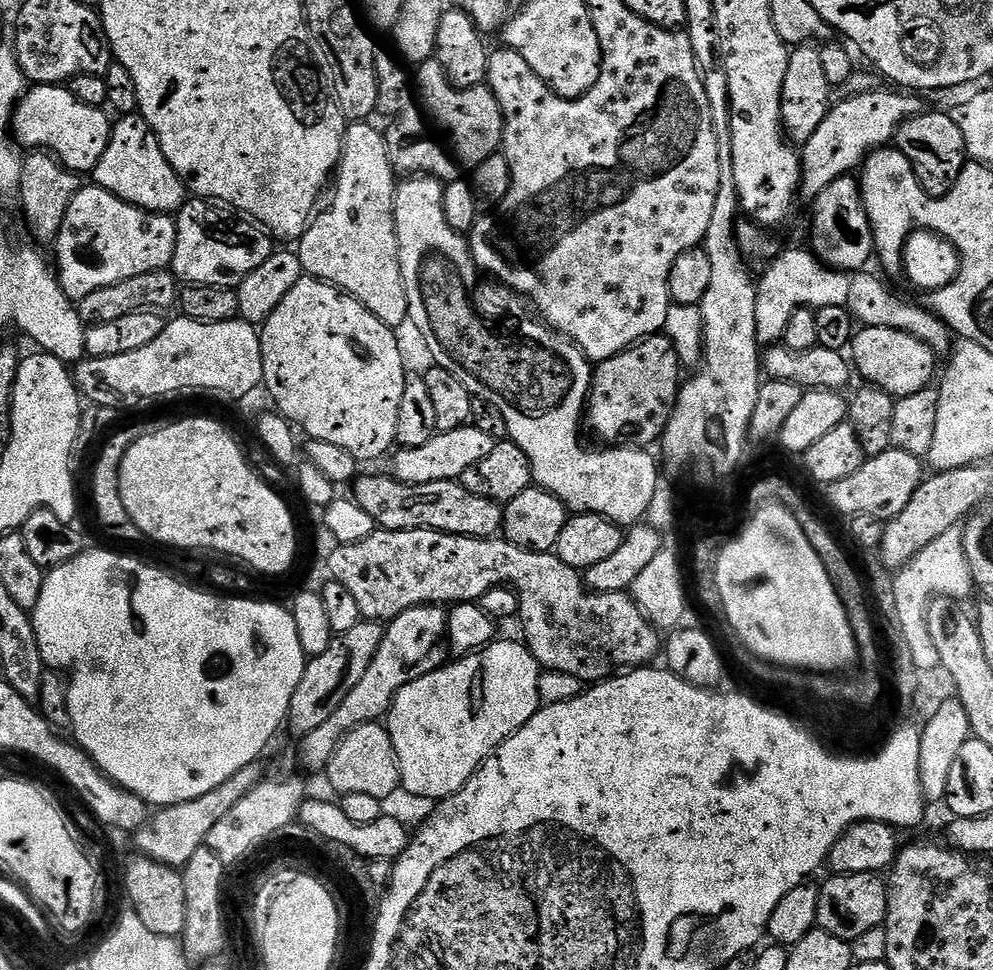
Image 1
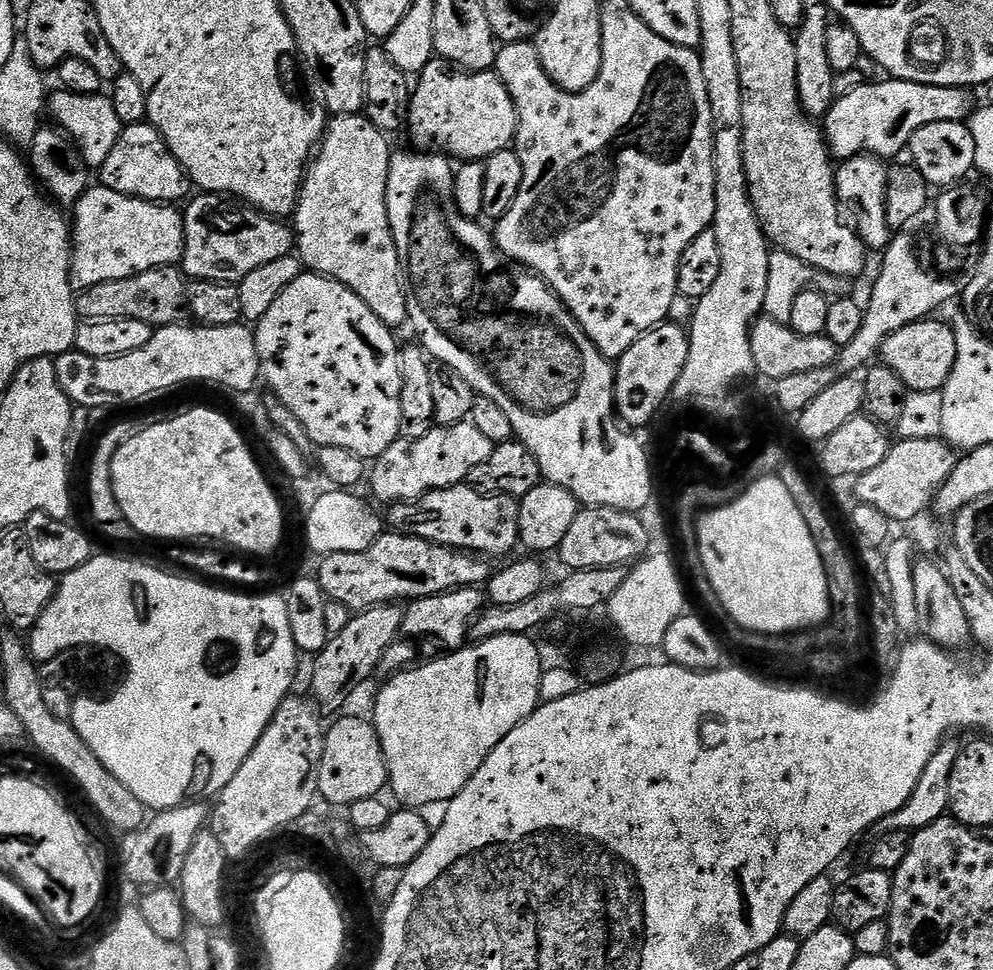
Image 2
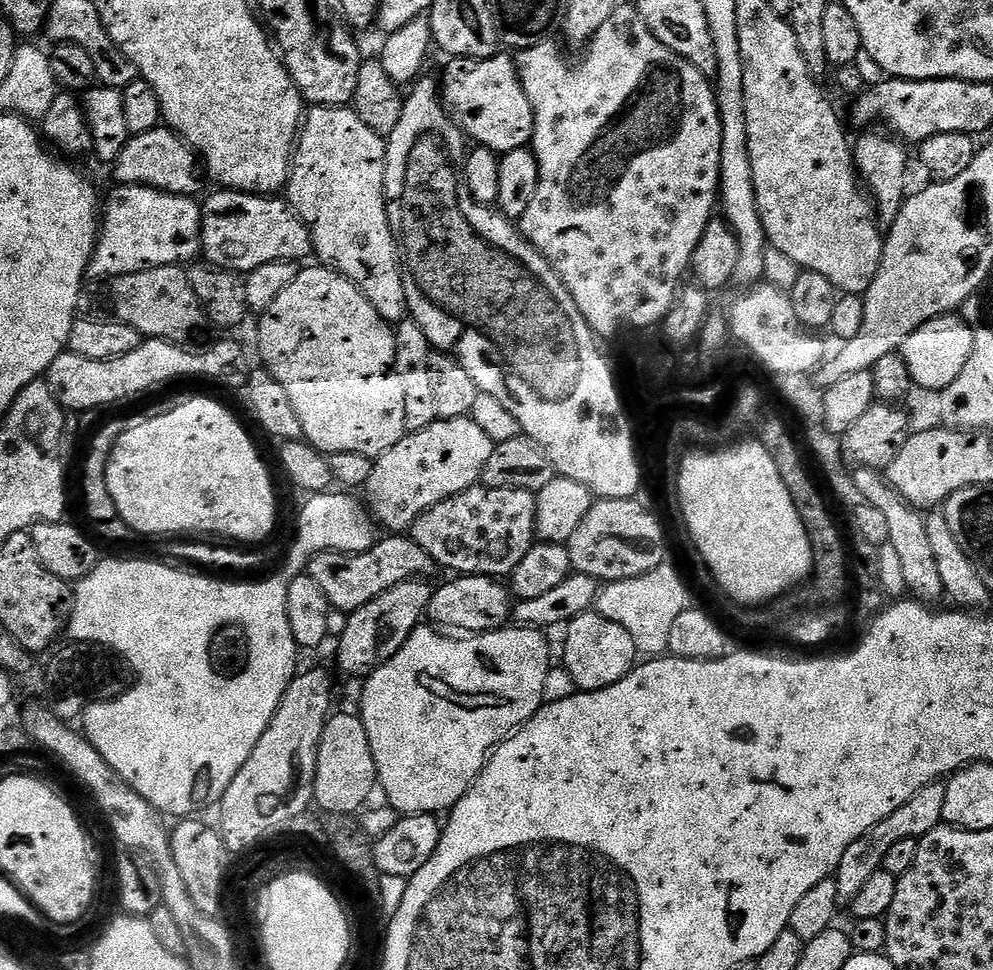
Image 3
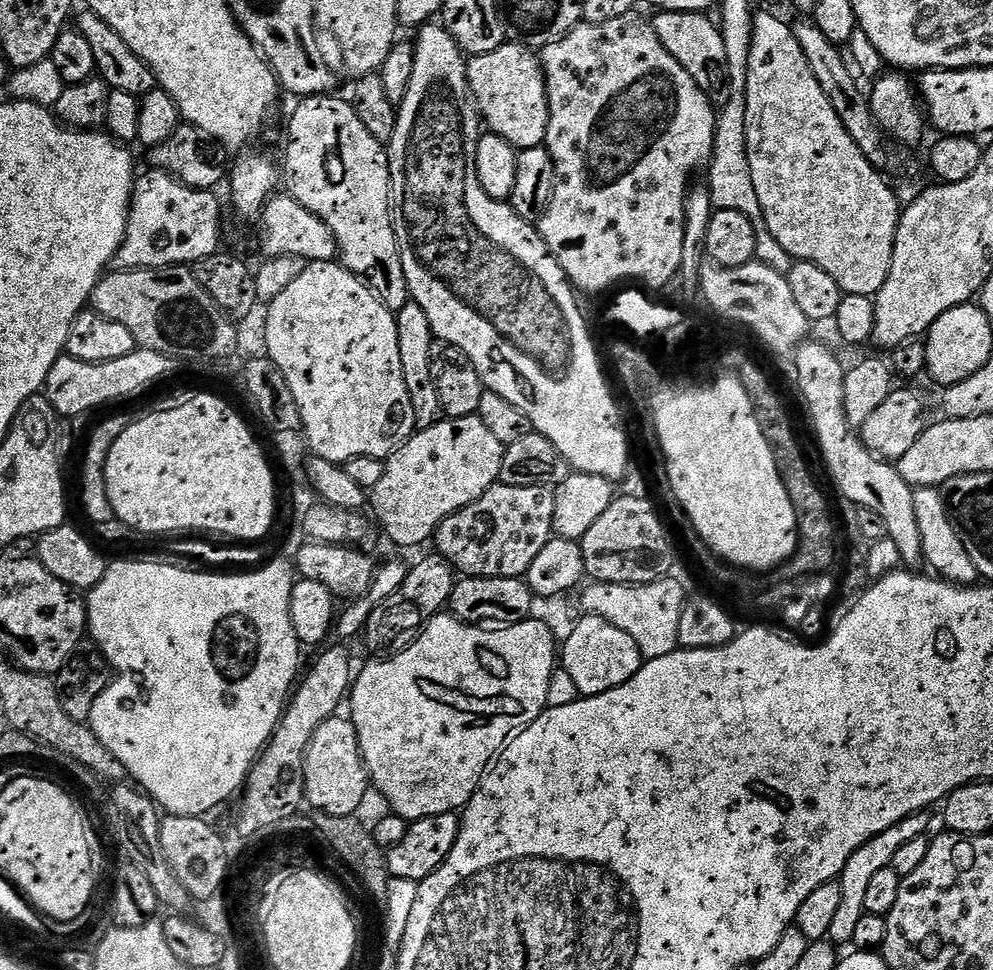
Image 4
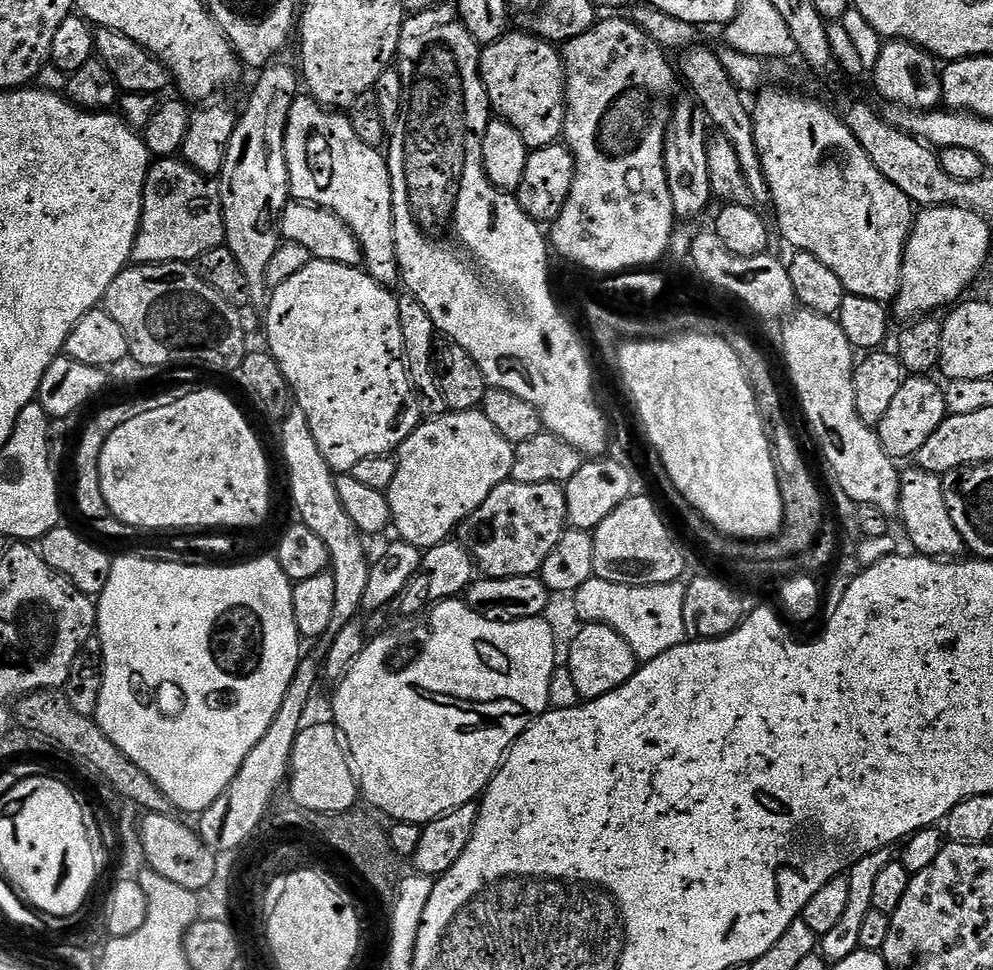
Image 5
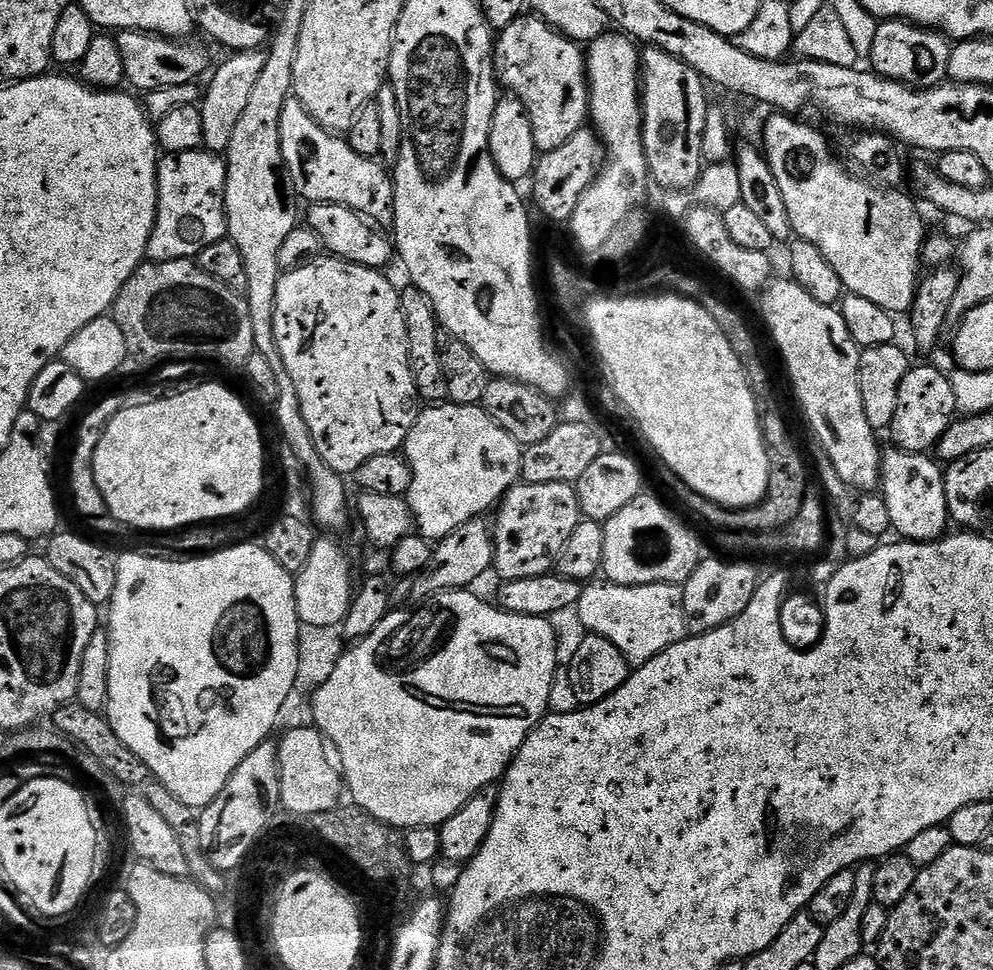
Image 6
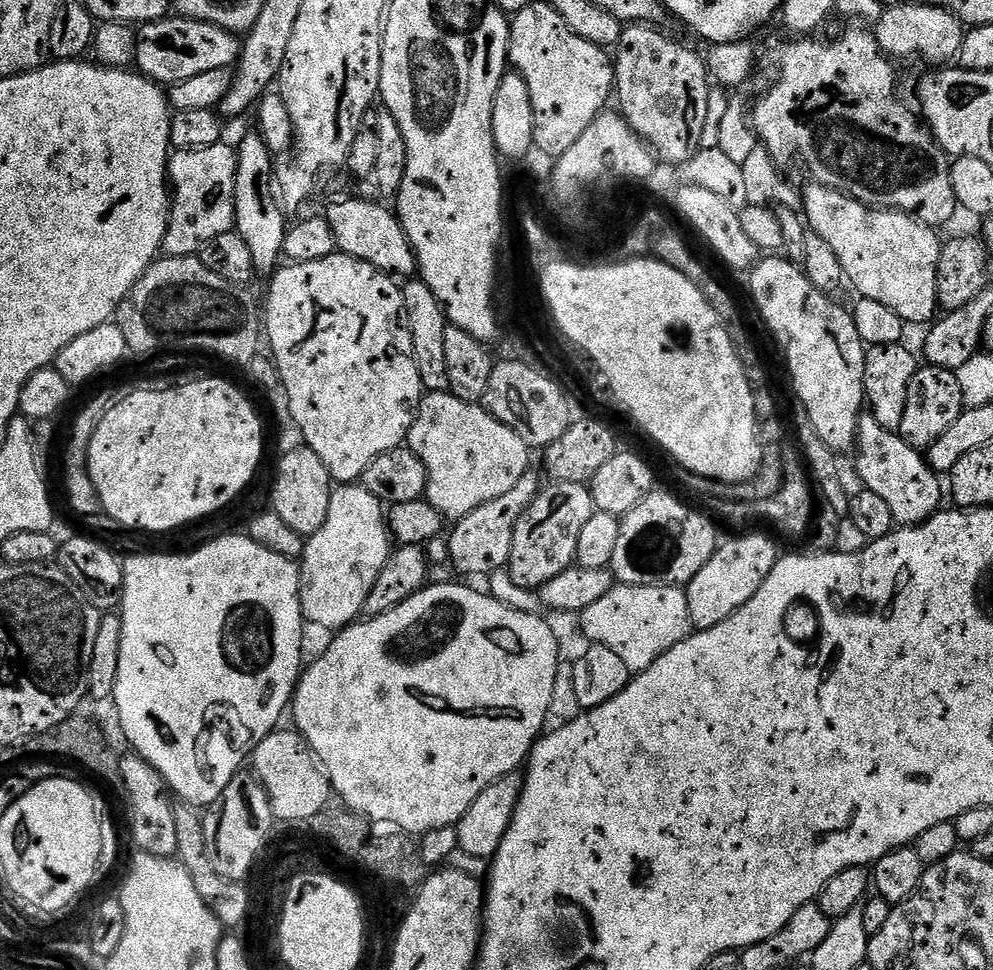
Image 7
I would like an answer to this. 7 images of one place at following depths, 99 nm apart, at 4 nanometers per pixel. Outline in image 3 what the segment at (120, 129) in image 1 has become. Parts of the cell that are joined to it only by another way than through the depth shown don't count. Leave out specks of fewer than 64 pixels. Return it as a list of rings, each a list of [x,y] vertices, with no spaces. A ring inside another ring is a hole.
[[[167,126],[146,130],[146,134],[129,136],[122,154],[118,154],[114,171],[116,171],[115,183],[120,186],[141,184],[147,188],[157,188],[160,192],[179,196],[196,198],[201,195],[201,169],[198,167],[198,157],[190,145]]]

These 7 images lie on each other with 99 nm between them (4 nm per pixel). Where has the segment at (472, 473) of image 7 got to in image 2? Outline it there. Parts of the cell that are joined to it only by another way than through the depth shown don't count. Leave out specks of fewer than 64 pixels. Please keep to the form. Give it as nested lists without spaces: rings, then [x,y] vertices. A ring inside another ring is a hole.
[[[470,422],[454,426],[439,426],[417,440],[395,440],[381,456],[376,457],[370,468],[372,492],[384,503],[391,506],[409,500],[417,500],[428,492],[439,488],[449,488],[467,481],[470,470],[490,458],[493,445]]]

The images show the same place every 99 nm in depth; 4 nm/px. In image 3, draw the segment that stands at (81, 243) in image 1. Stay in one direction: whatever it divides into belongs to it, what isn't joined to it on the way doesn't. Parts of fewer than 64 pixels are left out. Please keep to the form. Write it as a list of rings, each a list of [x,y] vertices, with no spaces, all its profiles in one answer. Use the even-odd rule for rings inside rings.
[[[126,184],[113,187],[113,189],[113,192],[106,196],[106,203],[102,208],[96,249],[92,251],[92,257],[88,263],[87,275],[89,277],[97,276],[97,281],[103,282],[109,276],[125,276],[147,268],[171,264],[184,266],[201,255],[200,204],[193,197],[160,192],[157,188],[147,188],[141,184]]]

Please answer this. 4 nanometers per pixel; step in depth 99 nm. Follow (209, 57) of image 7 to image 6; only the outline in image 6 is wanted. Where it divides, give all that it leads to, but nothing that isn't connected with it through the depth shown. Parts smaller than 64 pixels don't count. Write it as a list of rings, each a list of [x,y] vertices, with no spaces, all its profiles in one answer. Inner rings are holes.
[[[120,30],[115,33],[115,38],[118,50],[122,53],[122,62],[126,66],[126,81],[137,88],[137,93],[147,94],[166,86],[194,84],[201,79],[199,76],[204,71],[209,71],[208,52],[204,48],[187,48],[184,45],[187,43],[151,32]]]

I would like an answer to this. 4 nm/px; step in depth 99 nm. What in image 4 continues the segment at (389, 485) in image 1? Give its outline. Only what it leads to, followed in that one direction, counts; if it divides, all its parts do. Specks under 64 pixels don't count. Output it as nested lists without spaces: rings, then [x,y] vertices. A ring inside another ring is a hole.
[[[497,482],[482,498],[441,522],[434,537],[435,551],[464,576],[527,577],[542,546],[554,539],[555,497],[548,486],[506,486]]]

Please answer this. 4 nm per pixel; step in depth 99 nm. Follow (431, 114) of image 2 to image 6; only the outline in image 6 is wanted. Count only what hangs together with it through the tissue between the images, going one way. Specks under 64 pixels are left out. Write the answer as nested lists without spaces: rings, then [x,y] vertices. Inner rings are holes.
[[[535,14],[519,16],[510,26],[499,29],[495,42],[499,87],[526,106],[537,153],[558,150],[562,142],[570,142],[577,130],[585,127],[590,116],[585,49]]]

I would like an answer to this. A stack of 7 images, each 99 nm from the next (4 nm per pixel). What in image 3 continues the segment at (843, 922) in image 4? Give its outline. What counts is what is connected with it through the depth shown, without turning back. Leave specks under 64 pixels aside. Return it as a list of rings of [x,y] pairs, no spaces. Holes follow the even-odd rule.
[[[946,783],[928,784],[922,790],[918,790],[918,794],[910,798],[910,802],[898,806],[898,810],[890,814],[890,818],[882,818],[878,826],[866,830],[866,834],[862,834],[858,842],[852,843],[846,854],[842,854],[842,862],[838,862],[836,867],[834,879],[841,901],[851,902],[858,895],[862,886],[866,886],[866,882],[870,882],[870,878],[874,878],[874,874],[883,869],[886,854],[890,854],[890,849],[897,842],[902,842],[902,838],[914,838],[919,841],[920,837],[930,834],[930,830],[938,827],[944,819],[942,814],[944,807],[946,807]]]

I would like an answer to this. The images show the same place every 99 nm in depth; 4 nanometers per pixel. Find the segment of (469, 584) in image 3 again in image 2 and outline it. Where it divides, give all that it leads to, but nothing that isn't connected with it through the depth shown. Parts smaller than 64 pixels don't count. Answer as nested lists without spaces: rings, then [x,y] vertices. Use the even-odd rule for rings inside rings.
[[[479,587],[455,588],[453,592],[443,592],[427,596],[421,600],[413,600],[404,608],[404,621],[400,627],[400,636],[391,644],[386,654],[380,659],[379,671],[384,674],[395,674],[417,663],[416,648],[408,640],[433,640],[441,644],[441,649],[455,650],[465,647],[472,631],[472,621],[480,615],[486,604],[486,596]]]

